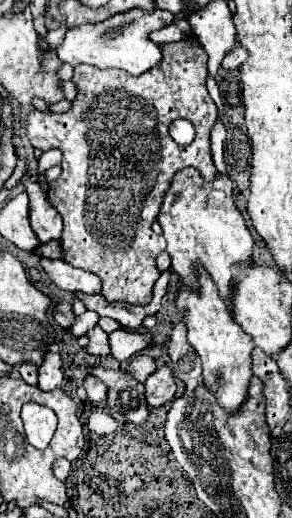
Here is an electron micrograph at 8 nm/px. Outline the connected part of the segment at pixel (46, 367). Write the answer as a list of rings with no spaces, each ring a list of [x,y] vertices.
[[[47,352],[43,356],[43,362],[39,364],[39,380],[37,386],[41,390],[53,390],[63,382],[63,372],[61,372],[61,356],[55,352]]]

